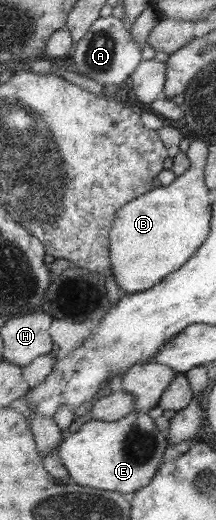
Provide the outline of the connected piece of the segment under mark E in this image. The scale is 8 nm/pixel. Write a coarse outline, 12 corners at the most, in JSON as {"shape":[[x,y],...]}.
{"shape":[[148,413],[91,419],[58,446],[72,483],[130,498],[169,446]]}

